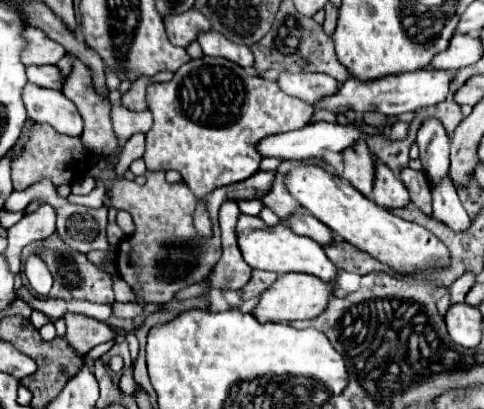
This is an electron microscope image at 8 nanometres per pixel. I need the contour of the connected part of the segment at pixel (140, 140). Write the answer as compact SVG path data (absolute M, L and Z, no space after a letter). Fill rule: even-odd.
M132 134L124 146L124 152L120 156L120 162L116 166L116 178L122 178L124 172L128 170L130 162L136 158L142 158L144 154L144 134Z

